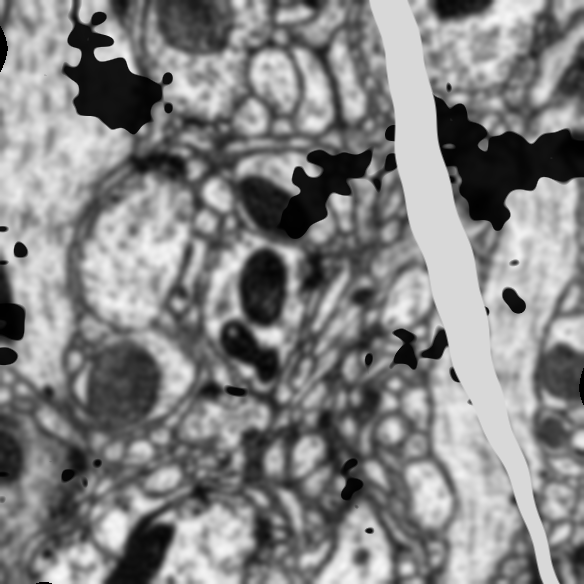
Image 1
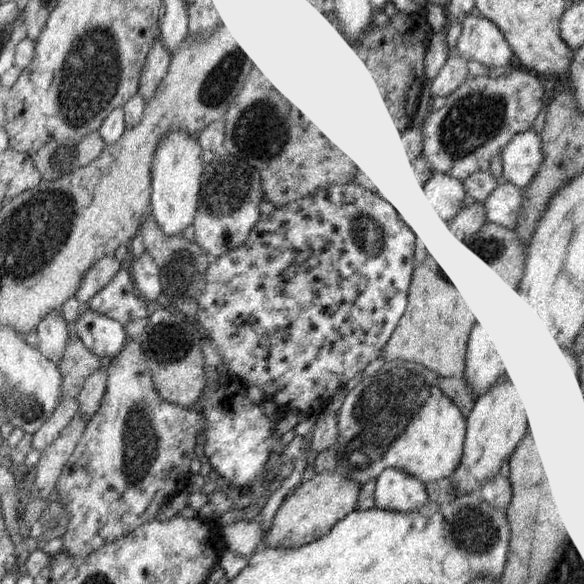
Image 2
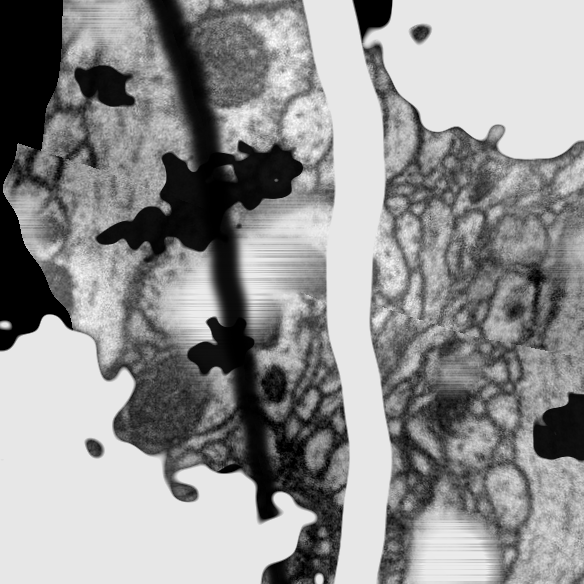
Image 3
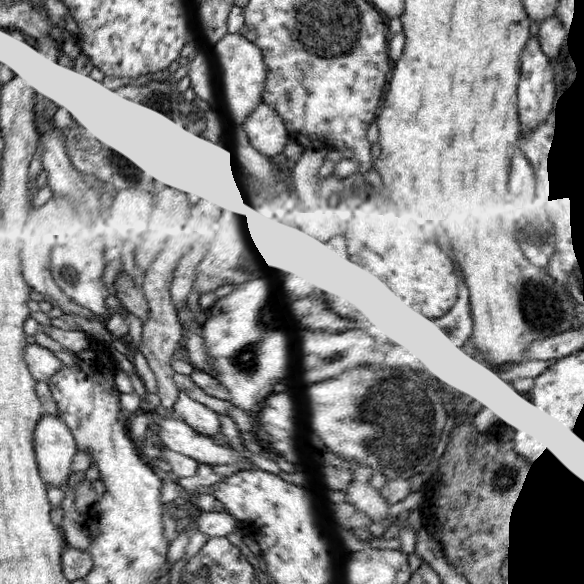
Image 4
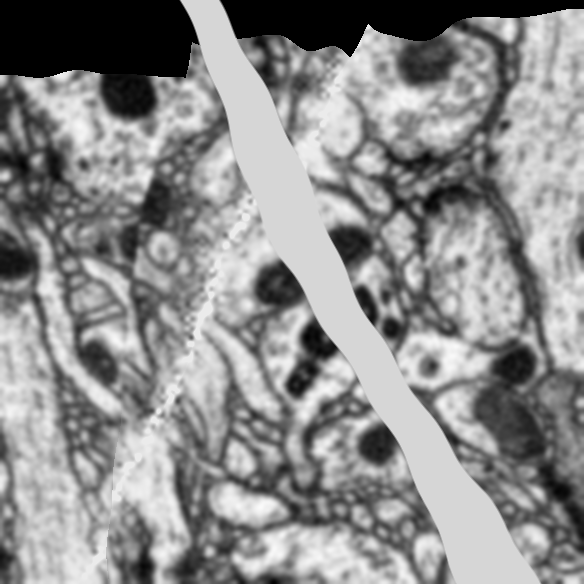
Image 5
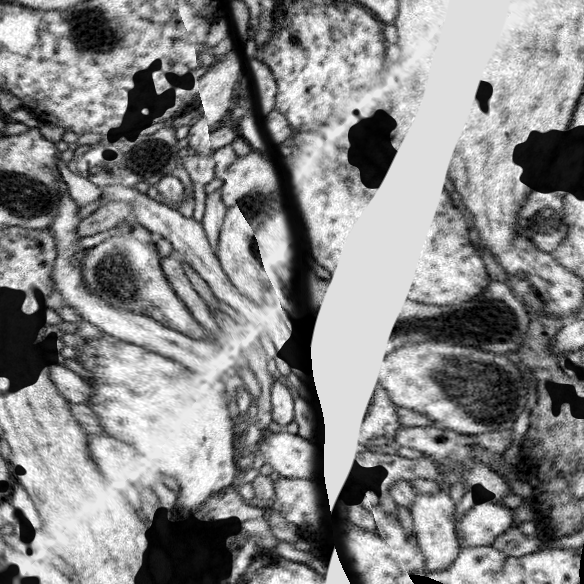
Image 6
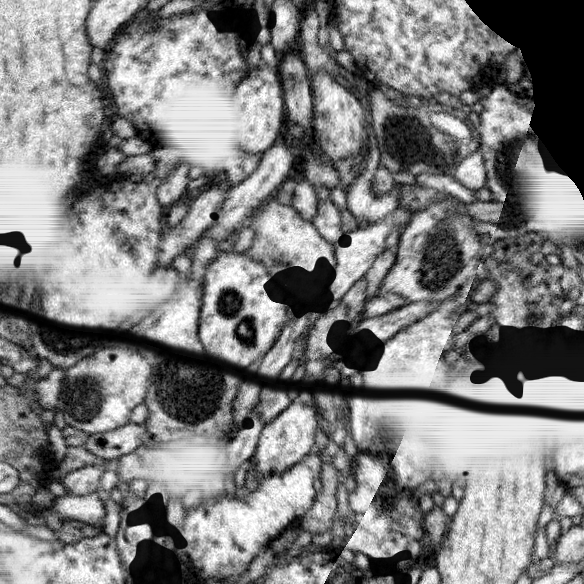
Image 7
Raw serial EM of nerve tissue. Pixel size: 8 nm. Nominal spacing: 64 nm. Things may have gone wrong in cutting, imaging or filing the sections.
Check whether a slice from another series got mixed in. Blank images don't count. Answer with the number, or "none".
2

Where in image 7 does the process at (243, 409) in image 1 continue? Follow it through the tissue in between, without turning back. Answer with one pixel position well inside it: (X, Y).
(194, 384)

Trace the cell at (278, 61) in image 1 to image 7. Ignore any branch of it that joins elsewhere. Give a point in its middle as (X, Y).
(255, 111)

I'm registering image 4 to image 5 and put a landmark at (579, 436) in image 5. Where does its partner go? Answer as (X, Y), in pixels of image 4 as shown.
(474, 435)

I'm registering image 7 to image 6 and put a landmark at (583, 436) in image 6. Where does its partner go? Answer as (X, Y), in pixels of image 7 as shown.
(6, 438)

